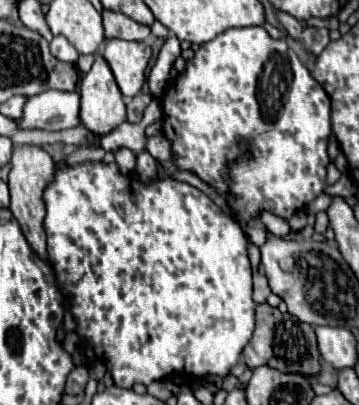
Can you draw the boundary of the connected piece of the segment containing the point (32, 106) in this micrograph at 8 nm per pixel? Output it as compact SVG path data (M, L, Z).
M44 91L34 95L24 105L24 115L18 125L22 129L46 129L46 131L62 131L80 125L80 95L76 91Z

